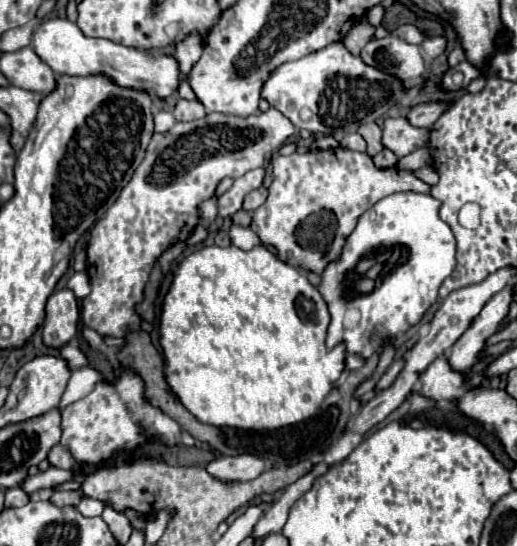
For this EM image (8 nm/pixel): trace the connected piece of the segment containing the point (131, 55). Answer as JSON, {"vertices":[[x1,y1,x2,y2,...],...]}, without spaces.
{"vertices":[[50,18,50,20,40,22,34,30,32,48,40,56,40,60,54,70,54,74,88,76,88,74,104,72,120,86,148,90,150,94,156,94,160,98,170,96,178,88,176,58,148,56,146,52,140,52,140,50,128,48,128,46,120,46,106,38,90,38,76,26,76,22,70,22,68,18]]}

